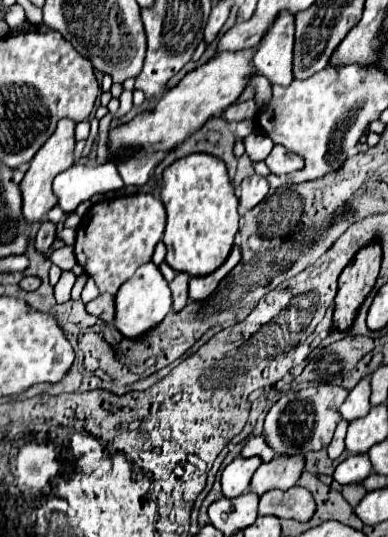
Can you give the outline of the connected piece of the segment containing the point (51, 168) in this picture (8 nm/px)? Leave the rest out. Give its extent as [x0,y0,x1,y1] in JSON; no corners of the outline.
[19,119,75,225]

